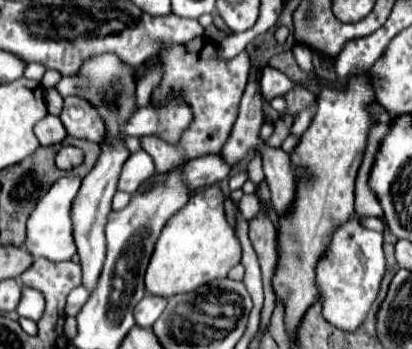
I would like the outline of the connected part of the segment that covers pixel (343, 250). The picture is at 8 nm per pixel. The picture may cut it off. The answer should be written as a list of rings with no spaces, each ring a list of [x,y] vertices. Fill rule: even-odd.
[[[353,213],[347,223],[337,227],[327,245],[327,255],[323,255],[315,267],[319,301],[323,305],[323,319],[345,333],[355,333],[363,327],[367,313],[377,299],[381,279],[385,275],[383,235],[365,229],[361,221],[363,217],[359,213]]]

